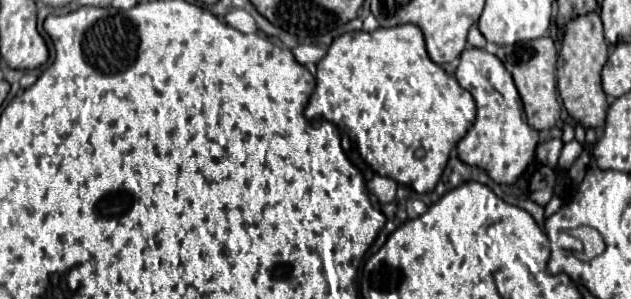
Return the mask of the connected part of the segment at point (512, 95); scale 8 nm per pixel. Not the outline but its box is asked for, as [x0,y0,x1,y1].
[456,48,538,184]

